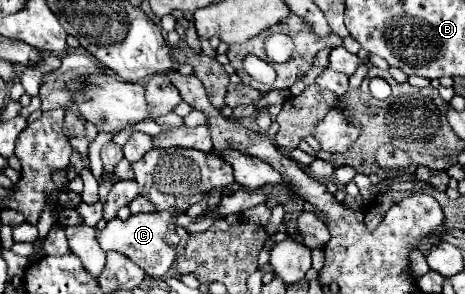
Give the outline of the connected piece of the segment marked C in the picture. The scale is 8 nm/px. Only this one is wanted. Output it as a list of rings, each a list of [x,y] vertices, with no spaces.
[[[170,208],[164,212],[148,212],[148,214],[132,214],[128,220],[114,218],[106,222],[106,228],[98,234],[98,244],[104,252],[116,250],[124,256],[130,256],[132,262],[136,262],[148,276],[164,276],[176,260],[176,246],[170,246],[164,236],[168,234],[168,224],[176,220],[178,210]]]

